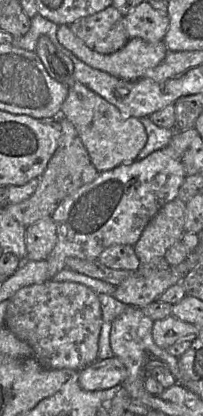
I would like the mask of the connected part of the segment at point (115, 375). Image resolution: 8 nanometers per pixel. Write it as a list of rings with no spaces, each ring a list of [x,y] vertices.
[[[116,357],[97,360],[78,372],[78,383],[85,391],[121,386],[126,377],[124,364]]]

